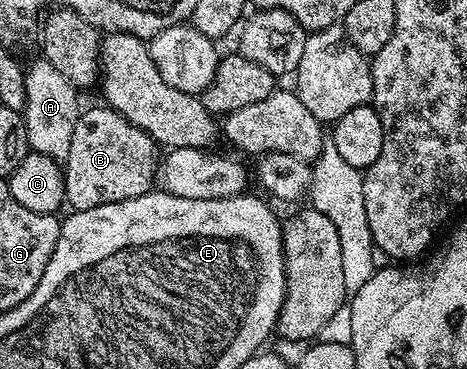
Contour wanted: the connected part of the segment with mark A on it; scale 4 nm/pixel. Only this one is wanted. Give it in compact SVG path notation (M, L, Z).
M37 59L26 69L26 107L24 116L28 143L31 150L40 155L48 155L53 161L65 162L68 147L72 147L72 131L76 127L76 119L80 112L78 105L79 90L75 89L52 63L45 59Z

